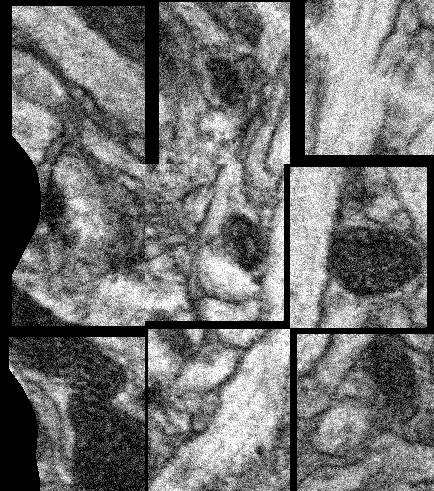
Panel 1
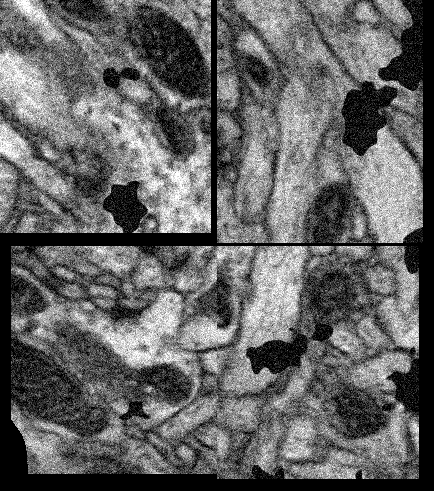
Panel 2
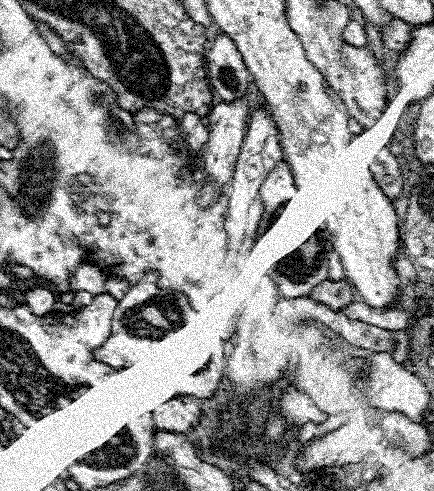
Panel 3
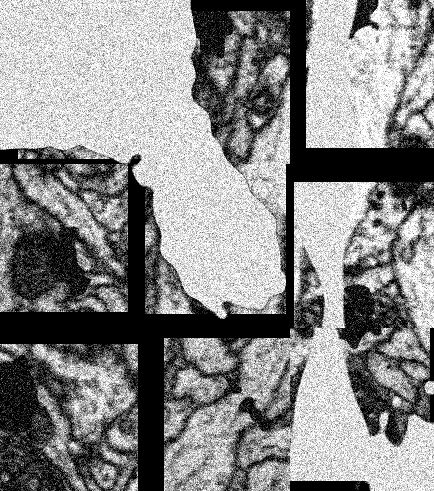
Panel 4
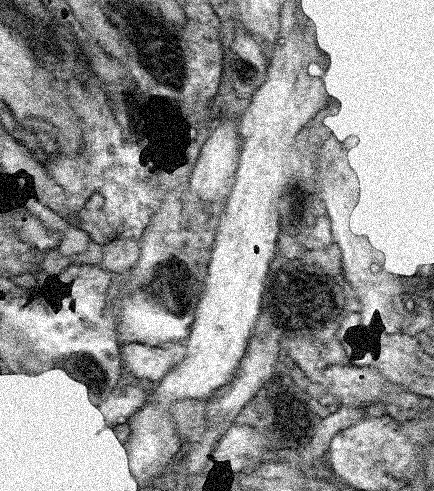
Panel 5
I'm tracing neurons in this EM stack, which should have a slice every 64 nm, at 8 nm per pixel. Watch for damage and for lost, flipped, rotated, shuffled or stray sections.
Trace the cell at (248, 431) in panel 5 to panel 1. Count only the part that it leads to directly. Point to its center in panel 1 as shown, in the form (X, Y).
(345, 428)

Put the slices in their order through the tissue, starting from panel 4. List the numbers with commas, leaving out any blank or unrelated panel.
4, 1, 5, 2, 3

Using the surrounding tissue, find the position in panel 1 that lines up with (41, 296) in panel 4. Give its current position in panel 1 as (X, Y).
(135, 264)

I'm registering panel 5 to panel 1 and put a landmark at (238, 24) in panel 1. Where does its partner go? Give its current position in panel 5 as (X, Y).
(163, 66)

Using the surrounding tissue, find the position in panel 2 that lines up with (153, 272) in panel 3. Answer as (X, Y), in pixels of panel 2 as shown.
(213, 259)

